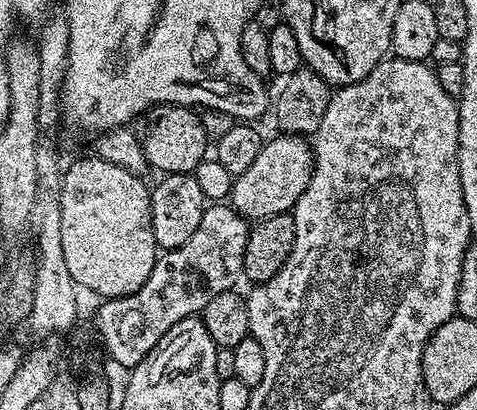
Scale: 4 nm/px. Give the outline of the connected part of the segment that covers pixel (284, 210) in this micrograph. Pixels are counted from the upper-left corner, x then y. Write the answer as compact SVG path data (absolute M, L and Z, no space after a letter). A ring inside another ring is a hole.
M275 134L275 139L267 138L262 144L256 161L244 173L236 176L234 188L230 190L228 203L247 221L257 221L273 215L284 215L293 212L296 201L304 189L308 189L308 181L314 172L314 153L311 144L301 135Z

